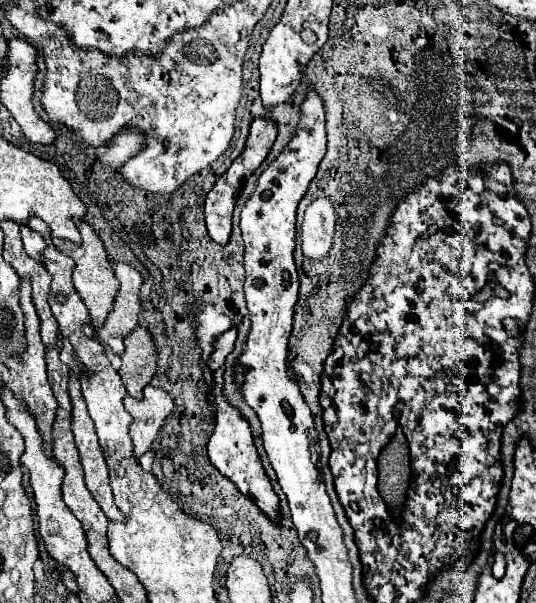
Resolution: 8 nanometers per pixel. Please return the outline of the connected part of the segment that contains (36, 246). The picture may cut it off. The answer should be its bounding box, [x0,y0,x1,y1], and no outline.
[20,225,46,261]

